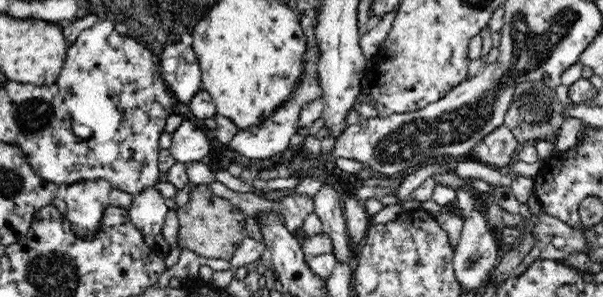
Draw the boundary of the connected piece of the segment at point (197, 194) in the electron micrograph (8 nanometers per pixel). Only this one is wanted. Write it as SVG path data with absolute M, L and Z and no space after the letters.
M196 185L190 190L189 200L176 210L180 227L178 236L183 238L184 246L204 258L223 258L230 260L236 248L247 236L245 218L242 212L231 205L229 200L215 195L209 185Z

